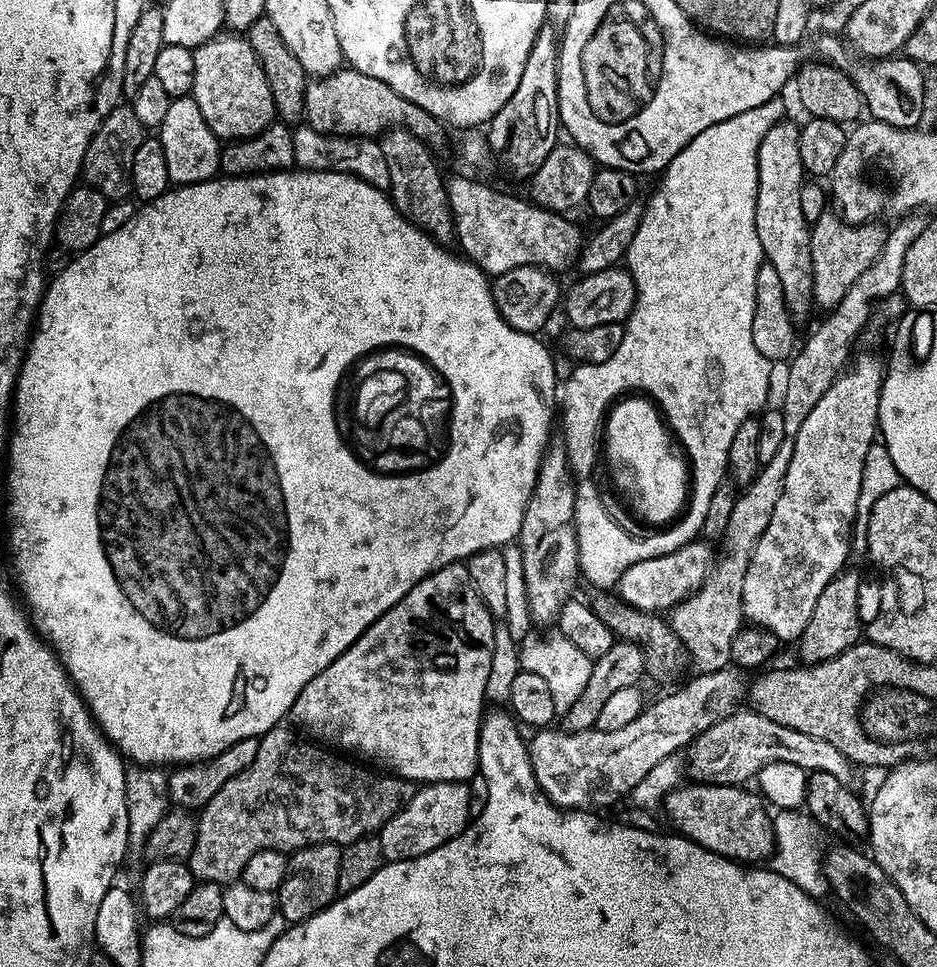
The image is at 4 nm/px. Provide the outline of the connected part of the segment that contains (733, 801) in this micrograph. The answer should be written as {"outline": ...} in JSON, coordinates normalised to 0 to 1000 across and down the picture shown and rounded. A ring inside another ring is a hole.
{"outline":[[[727,810],[707,828],[707,837],[717,847],[717,852],[721,855],[718,857],[725,863],[774,885],[776,889],[815,891],[823,886],[828,880],[826,848],[816,828],[806,818],[797,819],[797,814],[784,811],[737,810]]]}

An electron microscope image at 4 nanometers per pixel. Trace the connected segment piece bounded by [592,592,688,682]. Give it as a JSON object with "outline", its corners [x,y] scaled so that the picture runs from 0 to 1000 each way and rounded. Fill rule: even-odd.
{"outline":[[[640,612],[636,615],[638,616],[632,620],[635,634],[642,643],[646,643],[654,657],[681,666],[687,672],[687,693],[693,702],[696,700],[702,705],[715,705],[730,689],[733,690],[733,672],[715,645],[705,636],[681,632],[651,612]]]}

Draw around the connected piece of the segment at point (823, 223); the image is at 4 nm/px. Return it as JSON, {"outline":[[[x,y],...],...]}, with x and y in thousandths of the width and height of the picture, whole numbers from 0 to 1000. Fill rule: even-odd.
{"outline":[[[891,218],[876,221],[866,233],[867,308],[872,320],[887,321],[899,312],[911,292],[928,278],[942,259],[946,236],[942,231],[905,232]]]}

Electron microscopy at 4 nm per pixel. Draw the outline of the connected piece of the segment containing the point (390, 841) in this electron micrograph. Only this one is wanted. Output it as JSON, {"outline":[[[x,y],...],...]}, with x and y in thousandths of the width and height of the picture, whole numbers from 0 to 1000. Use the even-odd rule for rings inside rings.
{"outline":[[[457,809],[445,814],[438,829],[406,855],[403,868],[411,890],[446,887],[480,871],[502,851],[503,825],[501,812],[495,809]]]}

